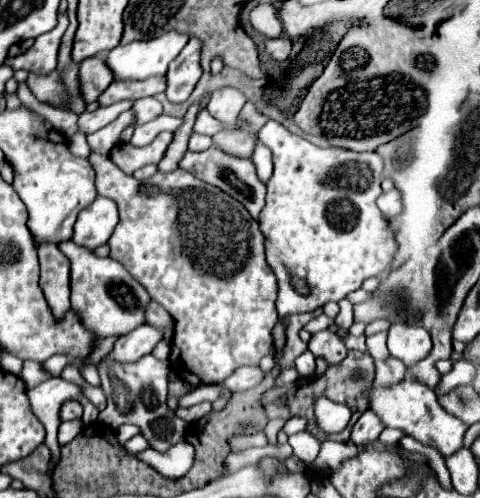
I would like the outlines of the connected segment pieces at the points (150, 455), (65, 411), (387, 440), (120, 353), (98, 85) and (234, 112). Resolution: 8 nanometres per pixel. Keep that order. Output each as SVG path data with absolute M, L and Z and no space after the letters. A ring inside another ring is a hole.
M180 442L174 448L170 448L170 452L166 452L166 454L160 454L156 450L144 450L144 452L130 454L130 456L136 456L138 460L156 468L160 474L166 474L168 478L178 478L186 470L192 468L194 454L196 454L194 446L190 446L186 442Z
M68 400L68 404L64 404L64 408L60 408L60 420L66 422L66 420L74 420L74 418L80 418L82 416L82 410L80 404L76 404L74 400Z
M385 428L379 436L379 440L385 444L396 444L405 435L399 429Z
M142 324L142 326L134 328L132 332L128 332L126 336L120 336L114 342L114 348L104 356L104 360L124 362L124 364L136 362L142 356L150 354L160 340L162 340L162 332L158 332L150 324Z
M92 56L80 64L80 92L82 92L86 104L96 102L100 92L106 90L112 80L114 80L114 76L102 58Z
M222 88L212 94L208 102L208 112L224 124L224 130L236 130L236 120L246 104L246 98L236 88Z

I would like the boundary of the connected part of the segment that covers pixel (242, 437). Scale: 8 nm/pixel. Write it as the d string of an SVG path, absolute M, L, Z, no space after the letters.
M256 432L256 434L236 434L230 438L228 446L232 452L242 452L250 446L266 446L268 440L264 436L264 432Z

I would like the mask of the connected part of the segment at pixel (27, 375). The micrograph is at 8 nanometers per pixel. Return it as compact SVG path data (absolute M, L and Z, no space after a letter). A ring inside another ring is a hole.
M24 362L24 368L22 368L22 372L20 372L20 378L24 380L24 384L26 384L28 388L34 388L34 386L38 386L40 382L50 380L52 374L50 374L40 362Z

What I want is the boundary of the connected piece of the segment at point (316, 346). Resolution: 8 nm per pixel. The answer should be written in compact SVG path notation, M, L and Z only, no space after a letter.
M318 332L310 338L308 350L314 352L314 356L324 356L328 364L338 364L346 357L346 346L334 332Z

